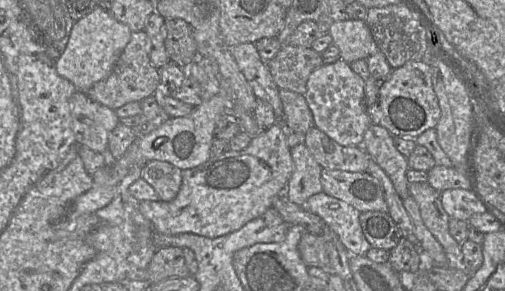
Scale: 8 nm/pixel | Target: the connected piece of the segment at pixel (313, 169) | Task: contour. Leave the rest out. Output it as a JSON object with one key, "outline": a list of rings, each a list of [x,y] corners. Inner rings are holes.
{"outline":[[[304,142],[291,149],[293,173],[285,189],[286,197],[302,206],[309,197],[323,191],[321,172],[323,168],[315,160]]]}

